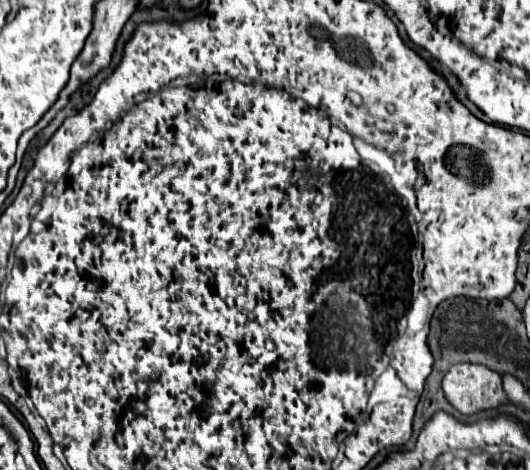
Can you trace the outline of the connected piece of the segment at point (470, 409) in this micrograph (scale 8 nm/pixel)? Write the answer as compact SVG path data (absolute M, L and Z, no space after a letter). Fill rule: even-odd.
M457 364L451 366L443 378L447 400L461 412L473 414L483 408L497 408L509 403L503 397L501 374L483 364Z

